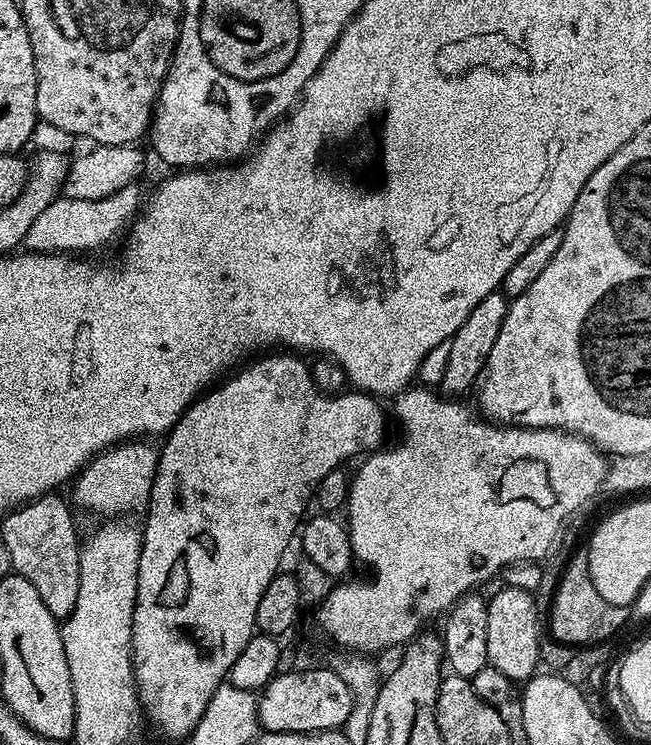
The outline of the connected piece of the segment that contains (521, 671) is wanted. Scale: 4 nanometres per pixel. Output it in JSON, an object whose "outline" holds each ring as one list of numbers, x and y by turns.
{"outline":[[504,586,488,600,486,614,486,650,488,663,502,670,506,678,527,682,537,675,542,641,542,616,536,613,536,600,524,586]]}

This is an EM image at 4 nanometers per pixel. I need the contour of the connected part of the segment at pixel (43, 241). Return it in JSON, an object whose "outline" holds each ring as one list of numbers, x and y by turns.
{"outline":[[136,186,122,188,98,201,82,201,77,198,68,198,61,195,60,199,50,202,46,210,42,210,40,217,32,223,30,231,26,233,23,247,29,253,46,252,49,254,88,254,84,252,96,252,107,244,112,244,116,239,123,237,129,231,130,225,136,219,142,208,142,196]]}

